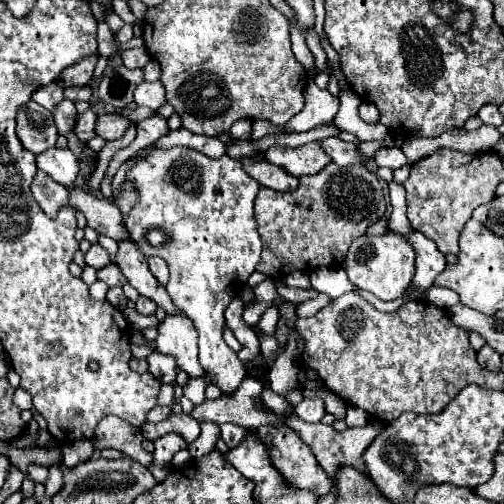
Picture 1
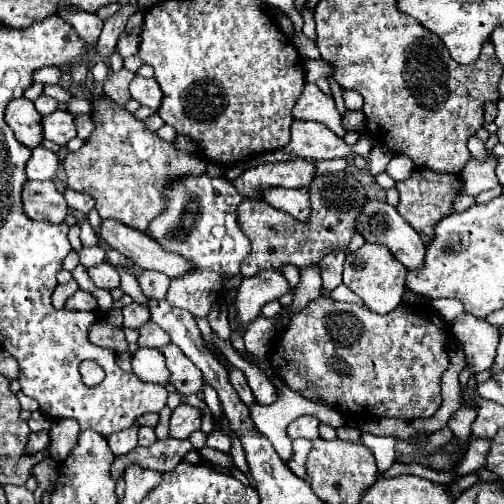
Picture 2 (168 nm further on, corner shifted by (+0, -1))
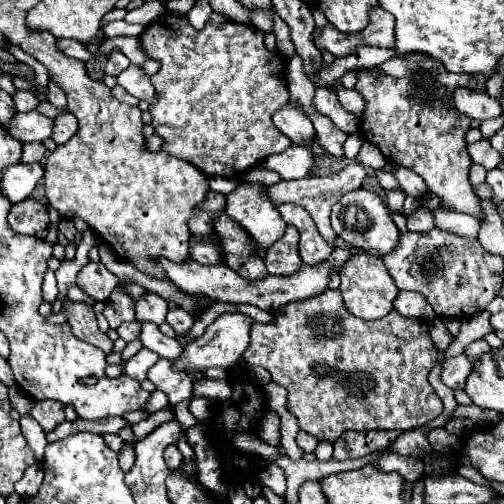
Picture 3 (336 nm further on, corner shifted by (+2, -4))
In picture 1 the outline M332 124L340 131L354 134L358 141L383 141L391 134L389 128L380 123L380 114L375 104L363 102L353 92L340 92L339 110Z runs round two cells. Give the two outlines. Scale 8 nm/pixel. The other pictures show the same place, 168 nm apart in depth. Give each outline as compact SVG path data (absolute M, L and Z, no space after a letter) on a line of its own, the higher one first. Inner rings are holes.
M341 91L339 94L339 110L334 118L333 125L340 131L346 130L360 140L383 141L391 133L384 124L369 124L364 122L359 116L359 106L363 102L358 95L353 92Z
M362 102L359 106L359 116L369 124L380 123L380 114L375 104Z

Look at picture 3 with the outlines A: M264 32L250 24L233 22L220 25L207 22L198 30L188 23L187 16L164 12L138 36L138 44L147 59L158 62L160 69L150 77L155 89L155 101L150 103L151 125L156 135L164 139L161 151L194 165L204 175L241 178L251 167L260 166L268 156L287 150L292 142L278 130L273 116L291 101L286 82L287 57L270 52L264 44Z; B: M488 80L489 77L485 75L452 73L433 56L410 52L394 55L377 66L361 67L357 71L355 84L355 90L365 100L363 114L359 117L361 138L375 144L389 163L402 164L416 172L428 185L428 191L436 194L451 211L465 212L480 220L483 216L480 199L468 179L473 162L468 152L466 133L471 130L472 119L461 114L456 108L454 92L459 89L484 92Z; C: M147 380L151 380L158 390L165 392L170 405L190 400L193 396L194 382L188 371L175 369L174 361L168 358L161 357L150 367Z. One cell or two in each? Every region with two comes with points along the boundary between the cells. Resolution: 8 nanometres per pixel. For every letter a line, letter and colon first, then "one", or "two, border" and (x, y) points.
A: one
B: one
C: one

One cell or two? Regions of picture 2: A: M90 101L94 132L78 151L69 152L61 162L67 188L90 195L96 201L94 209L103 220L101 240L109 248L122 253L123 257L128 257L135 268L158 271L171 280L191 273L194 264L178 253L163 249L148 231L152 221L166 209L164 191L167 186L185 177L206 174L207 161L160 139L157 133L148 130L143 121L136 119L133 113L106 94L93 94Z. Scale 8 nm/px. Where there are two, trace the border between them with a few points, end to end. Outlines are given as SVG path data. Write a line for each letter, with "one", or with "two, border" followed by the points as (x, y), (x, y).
A: two, border (103, 220), (105, 218), (113, 218), (147, 234)

